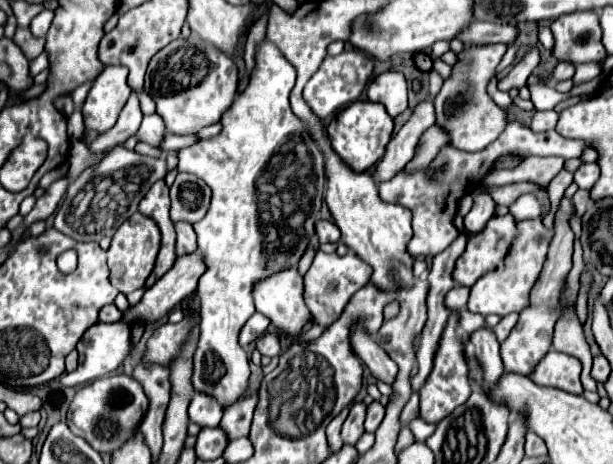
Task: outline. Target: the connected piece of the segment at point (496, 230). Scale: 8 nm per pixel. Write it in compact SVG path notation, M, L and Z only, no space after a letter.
M456 214L454 218L455 227L463 232L467 237L467 243L465 246L465 252L457 258L455 262L455 268L453 268L453 280L461 286L473 286L473 282L477 282L477 278L493 268L497 268L509 248L509 242L513 240L513 234L515 234L515 218L511 214L507 216L493 216L487 226L477 232L477 234L470 235L467 233L464 224L463 217L459 214Z

